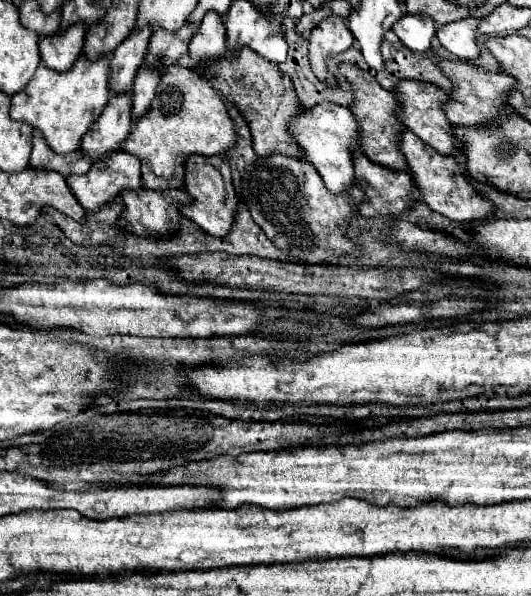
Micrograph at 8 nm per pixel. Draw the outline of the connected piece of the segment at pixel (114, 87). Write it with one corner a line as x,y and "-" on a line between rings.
134,29
128,39
124,39
116,51
110,57
110,73
108,73
108,85
110,91
116,95
122,95
132,89
134,79
138,75
138,69
144,63
144,53
150,41
152,31
138,31

